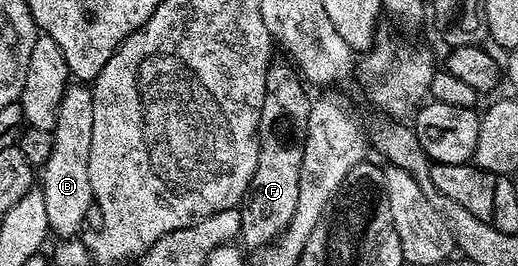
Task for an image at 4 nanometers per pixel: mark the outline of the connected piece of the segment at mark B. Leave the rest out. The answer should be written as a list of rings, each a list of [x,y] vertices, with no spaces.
[[[71,84],[67,89],[65,89],[65,95],[63,100],[59,104],[57,109],[57,119],[53,125],[53,147],[51,148],[51,156],[46,160],[43,169],[39,174],[39,188],[43,192],[43,205],[47,207],[47,220],[49,221],[49,229],[54,235],[58,234],[58,239],[69,240],[81,230],[81,225],[85,222],[85,217],[89,214],[89,209],[92,211],[94,209],[95,203],[93,201],[93,193],[91,192],[91,172],[88,171],[88,165],[91,164],[91,130],[95,125],[95,112],[93,111],[93,91],[88,85],[85,84]]]

